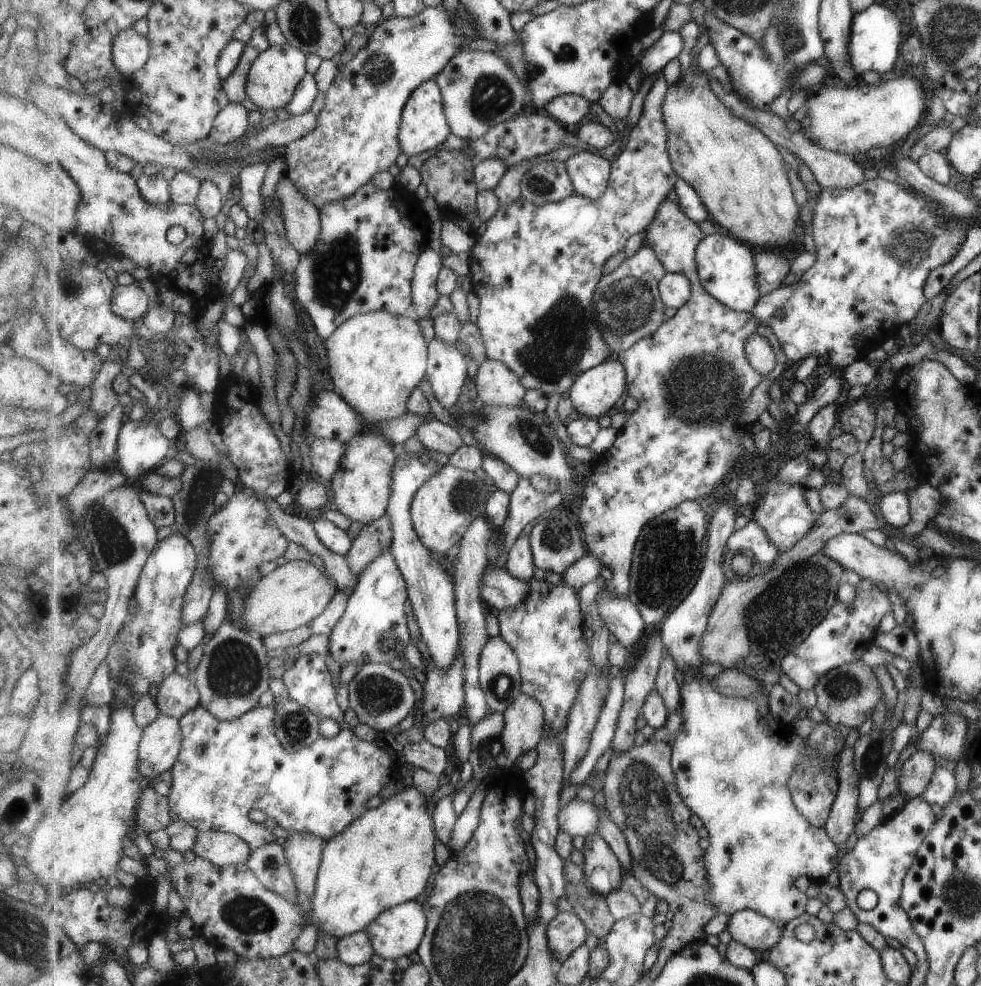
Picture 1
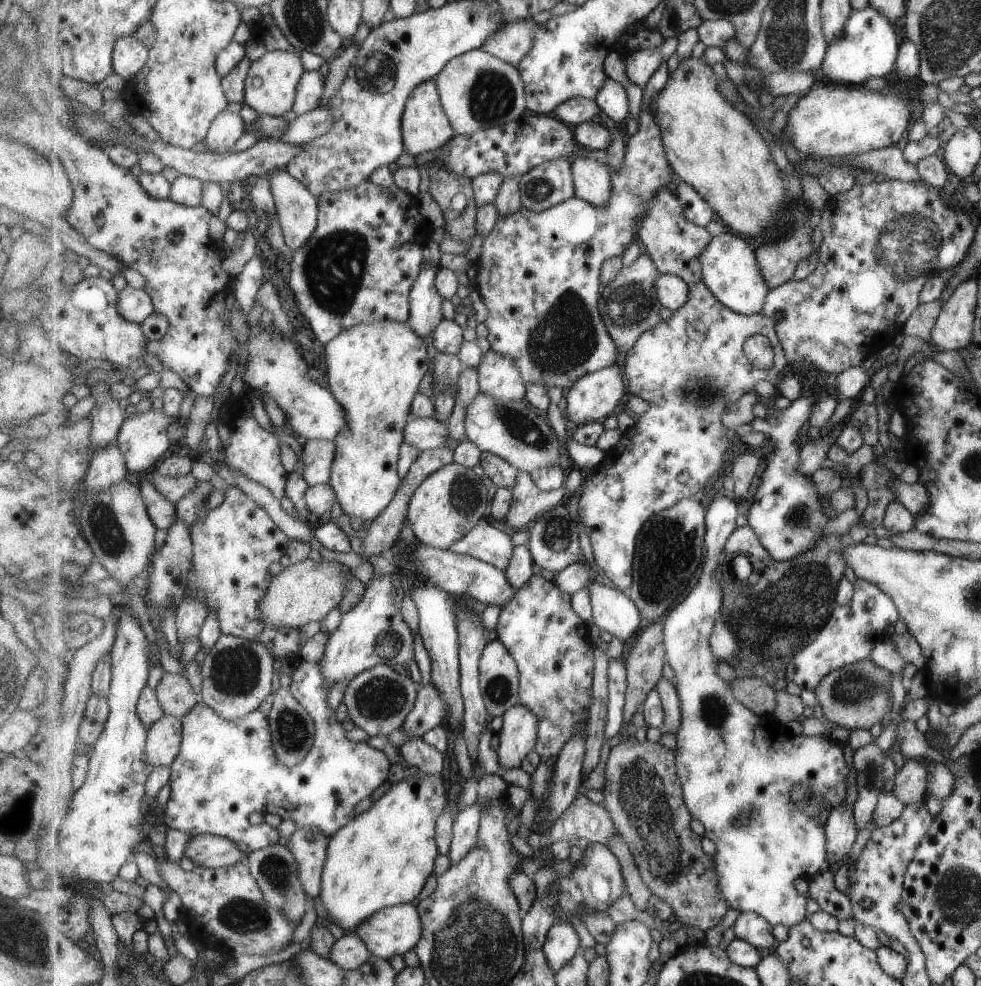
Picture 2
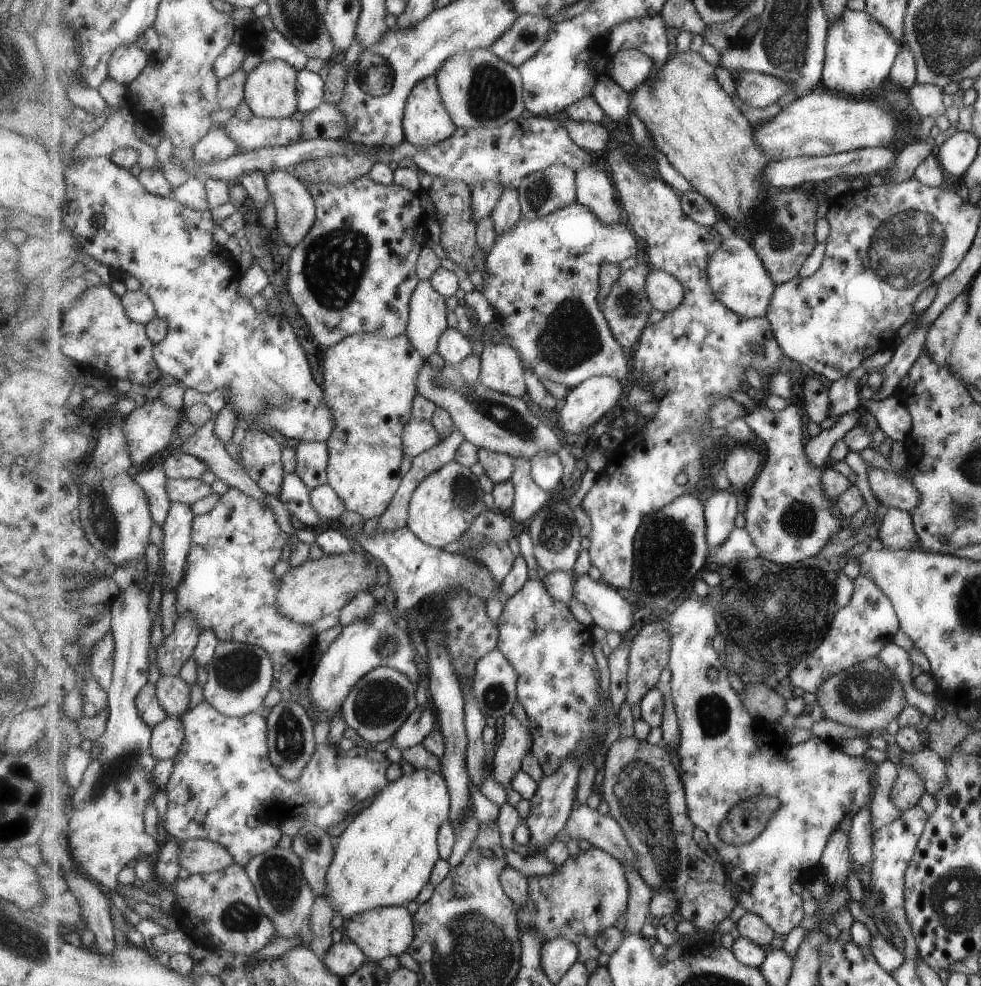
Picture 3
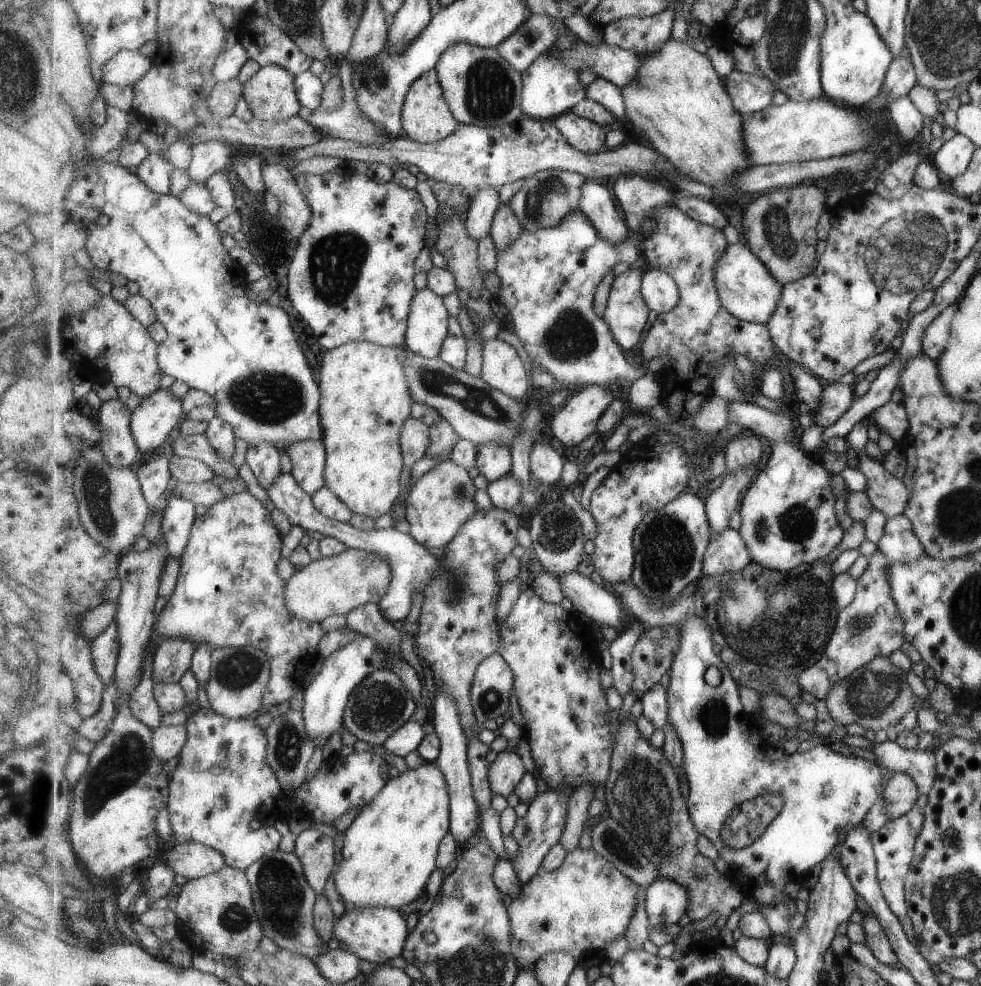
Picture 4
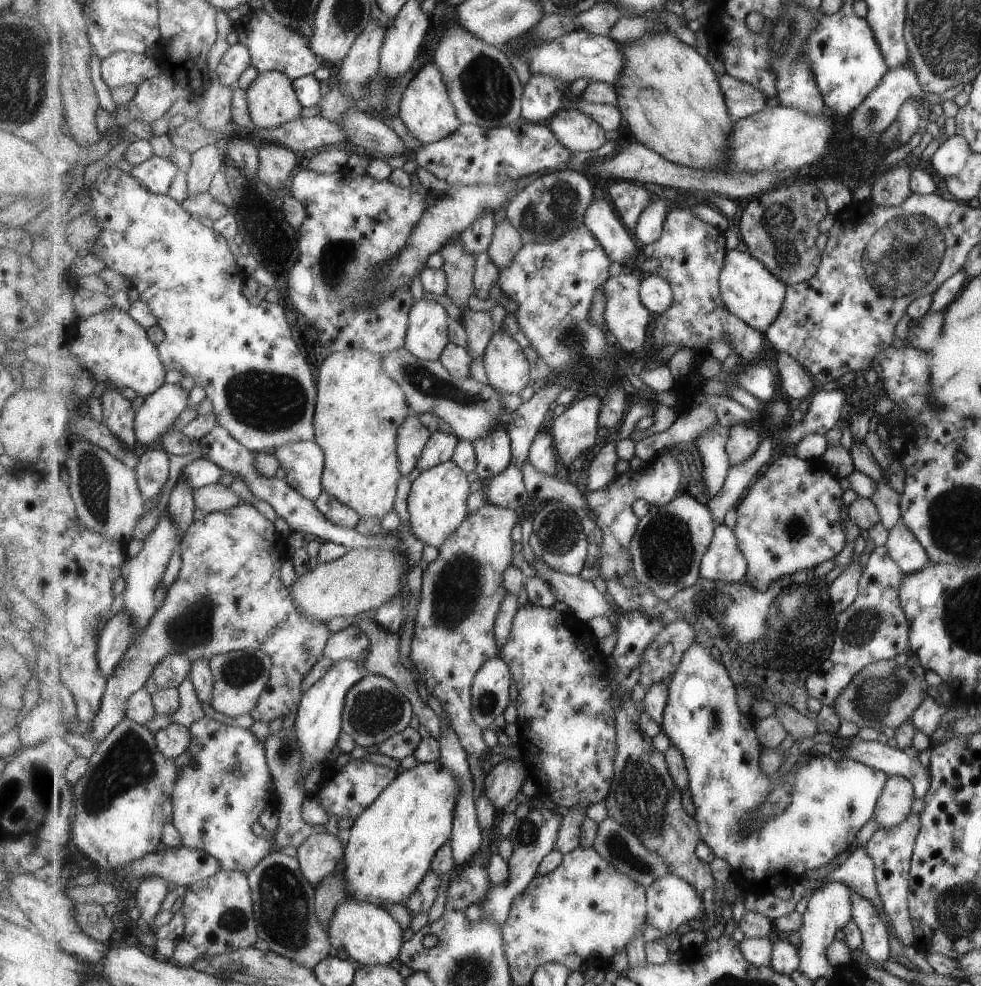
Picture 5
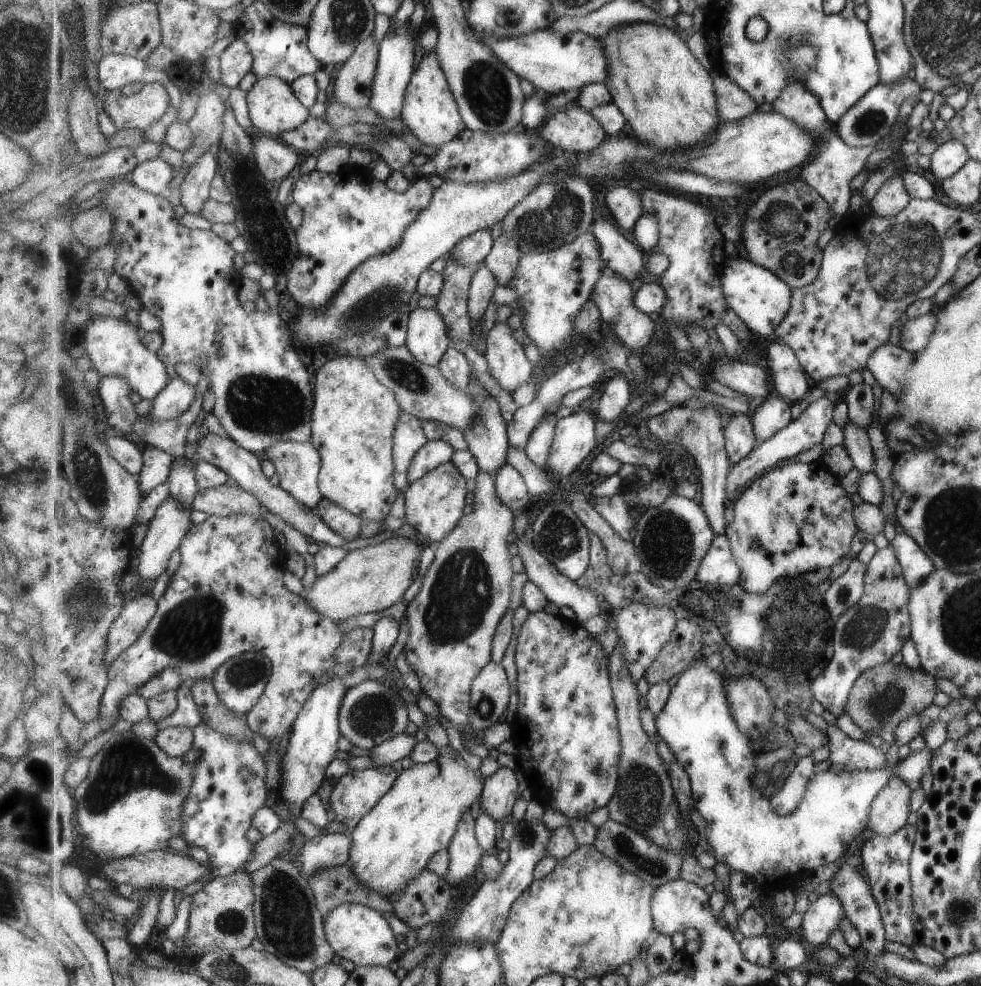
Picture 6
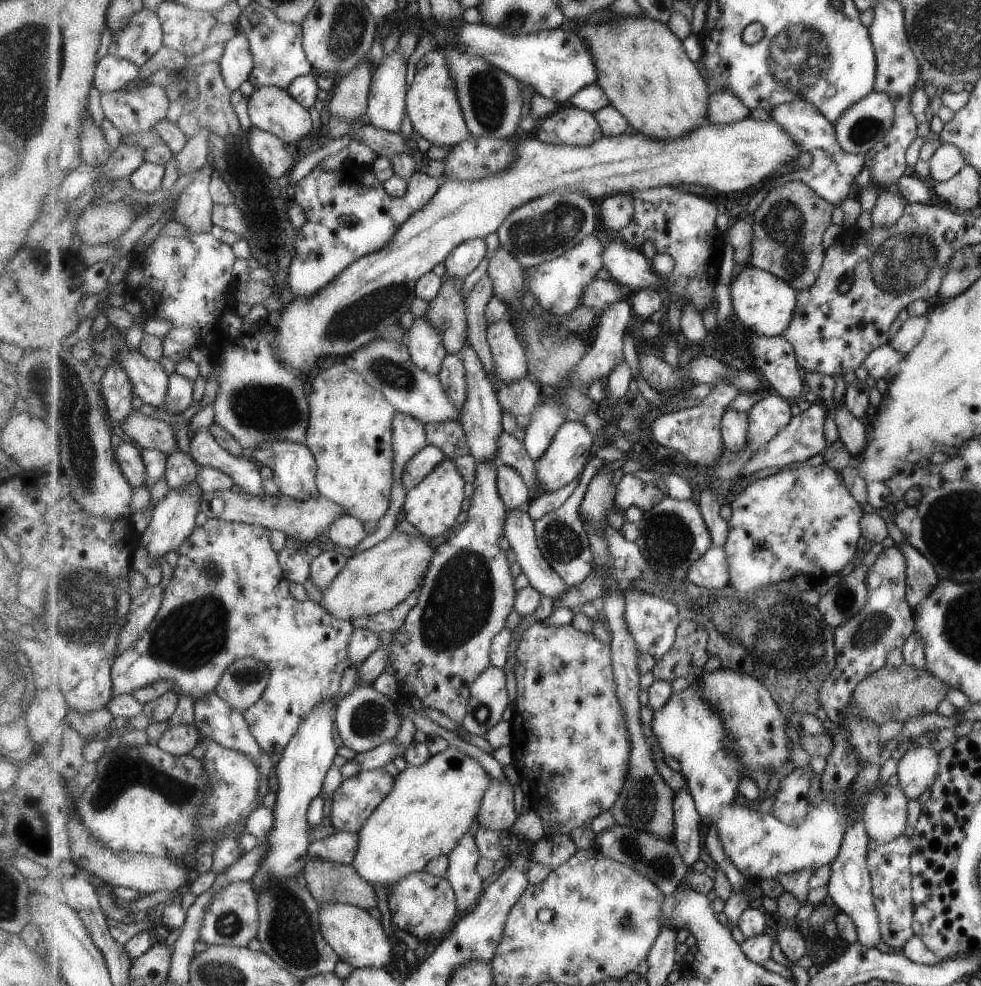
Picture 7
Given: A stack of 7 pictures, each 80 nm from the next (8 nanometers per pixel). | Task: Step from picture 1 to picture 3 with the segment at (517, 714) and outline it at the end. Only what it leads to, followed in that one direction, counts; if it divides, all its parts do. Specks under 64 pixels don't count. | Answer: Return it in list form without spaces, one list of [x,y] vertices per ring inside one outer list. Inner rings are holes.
[[[513,716],[504,717],[505,732],[492,760],[493,778],[509,790],[513,779],[521,771],[525,756],[532,750],[531,728],[526,727]]]

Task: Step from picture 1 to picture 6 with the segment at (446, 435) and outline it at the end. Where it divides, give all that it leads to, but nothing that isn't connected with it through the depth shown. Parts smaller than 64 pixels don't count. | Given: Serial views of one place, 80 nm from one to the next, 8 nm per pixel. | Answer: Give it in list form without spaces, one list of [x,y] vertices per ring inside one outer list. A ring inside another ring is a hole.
[[[403,413],[397,424],[394,440],[394,459],[396,467],[396,484],[399,490],[410,487],[409,468],[415,456],[429,443],[423,428],[423,421],[413,414]]]

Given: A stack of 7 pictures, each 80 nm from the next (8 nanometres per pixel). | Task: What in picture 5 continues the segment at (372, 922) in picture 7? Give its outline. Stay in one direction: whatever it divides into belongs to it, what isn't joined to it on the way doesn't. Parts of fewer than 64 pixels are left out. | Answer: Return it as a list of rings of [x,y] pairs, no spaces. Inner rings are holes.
[[[347,898],[336,911],[327,931],[331,945],[354,959],[359,966],[391,964],[400,959],[405,930],[386,907]]]

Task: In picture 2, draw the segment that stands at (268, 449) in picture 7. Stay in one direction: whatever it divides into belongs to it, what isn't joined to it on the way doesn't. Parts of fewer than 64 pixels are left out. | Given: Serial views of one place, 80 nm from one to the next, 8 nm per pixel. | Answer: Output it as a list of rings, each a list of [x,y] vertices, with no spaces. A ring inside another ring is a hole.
[[[327,439],[303,441],[301,457],[304,465],[302,475],[310,486],[330,482],[332,466],[336,457],[335,441]]]

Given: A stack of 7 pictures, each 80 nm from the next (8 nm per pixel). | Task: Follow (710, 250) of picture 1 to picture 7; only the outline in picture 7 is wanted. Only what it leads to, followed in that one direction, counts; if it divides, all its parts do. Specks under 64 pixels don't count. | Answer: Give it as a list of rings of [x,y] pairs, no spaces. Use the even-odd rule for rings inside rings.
[[[747,264],[730,280],[733,313],[755,335],[777,337],[785,333],[797,309],[797,290],[767,270]]]

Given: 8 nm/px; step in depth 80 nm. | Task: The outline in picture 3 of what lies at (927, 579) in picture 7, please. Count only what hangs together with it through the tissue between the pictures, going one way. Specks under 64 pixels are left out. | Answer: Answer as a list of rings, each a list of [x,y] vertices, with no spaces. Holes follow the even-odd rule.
[[[887,509],[887,513],[882,516],[876,537],[883,548],[890,551],[917,549],[918,536],[908,511]]]

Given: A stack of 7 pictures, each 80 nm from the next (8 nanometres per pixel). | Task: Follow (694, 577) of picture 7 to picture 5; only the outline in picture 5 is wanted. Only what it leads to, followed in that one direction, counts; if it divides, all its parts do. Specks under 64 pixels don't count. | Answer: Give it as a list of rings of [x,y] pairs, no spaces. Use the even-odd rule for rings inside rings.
[[[719,525],[703,558],[701,577],[710,583],[739,582],[746,578],[747,572],[749,562],[739,546],[735,530]]]

